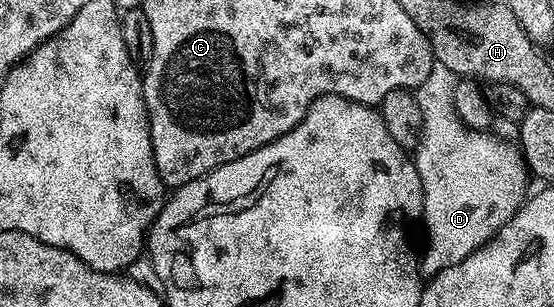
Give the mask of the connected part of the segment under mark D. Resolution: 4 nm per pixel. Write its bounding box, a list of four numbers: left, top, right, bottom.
[416,63,528,278]

